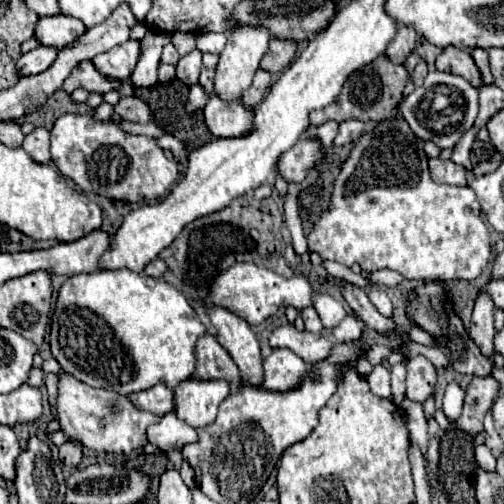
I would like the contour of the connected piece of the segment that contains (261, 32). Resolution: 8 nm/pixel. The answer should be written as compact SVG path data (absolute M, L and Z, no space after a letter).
M251 26L235 28L227 40L225 50L219 56L219 64L217 64L215 80L213 80L213 94L219 96L221 100L241 100L243 92L249 88L259 68L259 60L267 50L269 40L271 40L271 34L265 28L251 28Z

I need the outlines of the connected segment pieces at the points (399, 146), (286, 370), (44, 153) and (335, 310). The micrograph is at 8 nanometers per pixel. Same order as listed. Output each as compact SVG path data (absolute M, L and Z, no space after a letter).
M389 118L357 140L333 184L331 202L313 222L307 240L309 250L317 250L325 260L335 260L343 266L357 262L367 272L389 268L417 282L435 278L445 282L475 280L491 258L489 230L481 220L481 206L475 192L469 186L435 184L429 178L423 140L411 132L403 118Z
M275 348L263 360L263 380L257 388L269 392L289 392L295 390L309 374L309 364L305 364L295 352L287 348Z
M37 126L31 134L25 136L23 140L23 150L41 164L47 164L51 160L51 152L49 152L49 130L45 130L43 126Z
M329 294L313 296L313 308L319 312L325 328L335 328L339 324L339 320L345 316L345 308L339 306L339 302L335 298L331 298Z

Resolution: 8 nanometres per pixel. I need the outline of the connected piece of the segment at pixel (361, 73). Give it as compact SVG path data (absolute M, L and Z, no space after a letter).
M383 54L377 60L373 60L371 64L353 72L349 76L349 80L343 84L343 90L337 96L337 100L323 110L311 112L309 120L311 120L311 124L323 124L327 120L335 120L335 122L343 122L343 120L369 122L369 120L375 120L375 122L381 122L381 120L389 118L393 114L393 110L397 108L397 104L403 100L403 88L405 88L409 76L411 76L411 72L407 70L405 64L393 64Z

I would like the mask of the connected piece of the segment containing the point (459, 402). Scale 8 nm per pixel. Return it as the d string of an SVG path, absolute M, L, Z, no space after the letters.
M449 382L445 396L443 396L443 412L447 418L457 418L465 404L465 388L459 382Z

